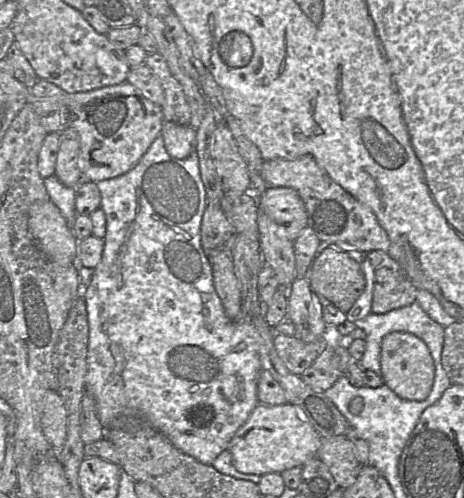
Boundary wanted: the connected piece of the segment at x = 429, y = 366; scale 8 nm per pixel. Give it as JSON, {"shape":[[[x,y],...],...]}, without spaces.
{"shape":[[[400,331],[384,336],[381,344],[380,365],[384,385],[401,399],[423,401],[429,396],[434,383],[435,365],[427,345],[419,337]]]}

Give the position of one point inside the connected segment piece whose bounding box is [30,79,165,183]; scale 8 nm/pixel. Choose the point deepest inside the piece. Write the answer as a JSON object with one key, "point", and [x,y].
{"point":[117,124]}

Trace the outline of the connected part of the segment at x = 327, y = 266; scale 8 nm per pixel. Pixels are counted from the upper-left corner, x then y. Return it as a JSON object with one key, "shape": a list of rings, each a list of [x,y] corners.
{"shape":[[[335,244],[315,255],[306,278],[316,295],[328,299],[345,314],[365,288],[360,264]]]}

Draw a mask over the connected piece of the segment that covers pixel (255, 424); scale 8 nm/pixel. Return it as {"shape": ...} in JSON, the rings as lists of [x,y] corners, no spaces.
{"shape":[[[288,403],[276,406],[258,404],[237,430],[227,450],[237,471],[263,476],[302,467],[308,460],[317,457],[320,445],[321,437],[298,407]]]}

